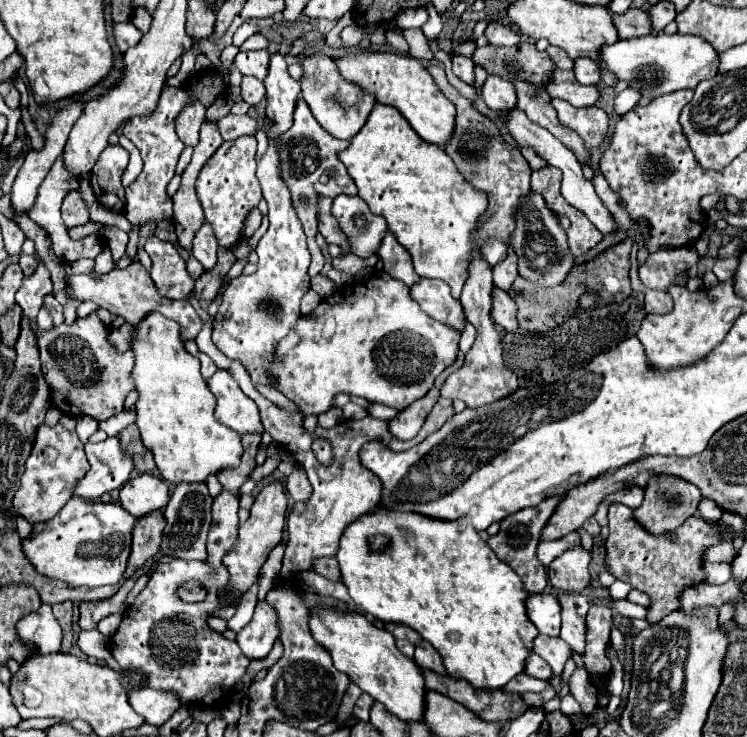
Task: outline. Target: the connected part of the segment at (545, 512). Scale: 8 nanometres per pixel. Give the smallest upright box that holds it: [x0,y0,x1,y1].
[488,496,564,594]

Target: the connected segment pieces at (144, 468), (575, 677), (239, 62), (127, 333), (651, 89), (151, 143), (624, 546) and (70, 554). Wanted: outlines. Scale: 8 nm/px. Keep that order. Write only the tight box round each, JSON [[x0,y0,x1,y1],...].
[[134,448,156,472],[568,668,598,716],[232,50,268,80],[108,324,132,352],[574,32,718,98],[124,74,224,226],[606,504,722,624],[22,496,138,588]]

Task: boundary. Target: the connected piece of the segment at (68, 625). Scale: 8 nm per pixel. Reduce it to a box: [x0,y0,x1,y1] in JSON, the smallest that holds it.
[52,602,72,652]

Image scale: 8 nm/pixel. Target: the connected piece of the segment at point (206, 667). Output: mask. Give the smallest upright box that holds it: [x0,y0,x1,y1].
[110,490,250,710]

